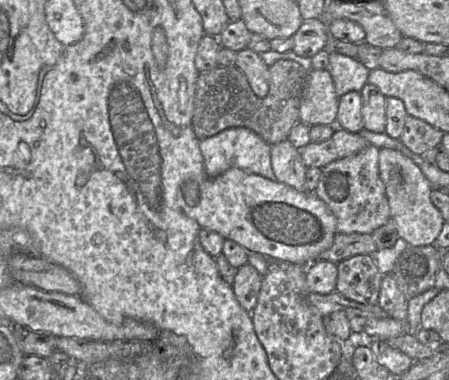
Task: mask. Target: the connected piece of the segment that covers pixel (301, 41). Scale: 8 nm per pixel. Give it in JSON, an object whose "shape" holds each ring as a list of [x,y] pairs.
{"shape":[[[316,18],[303,21],[292,38],[292,51],[299,56],[312,58],[328,47],[331,36],[327,30],[327,23],[322,18]]]}

